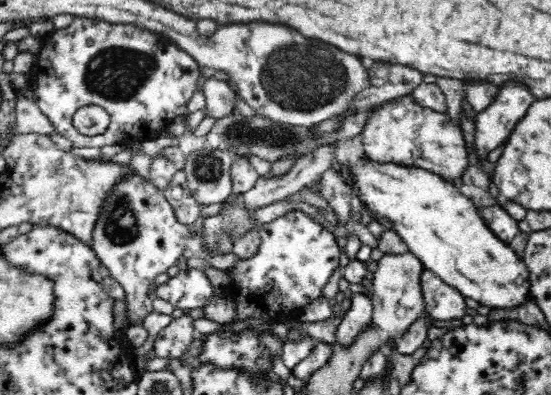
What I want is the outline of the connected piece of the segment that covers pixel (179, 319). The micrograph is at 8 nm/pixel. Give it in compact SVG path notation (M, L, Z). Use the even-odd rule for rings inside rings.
M177 312L170 324L164 327L154 340L154 350L157 357L172 358L183 356L186 348L197 334L190 315Z

